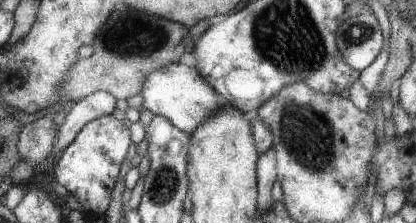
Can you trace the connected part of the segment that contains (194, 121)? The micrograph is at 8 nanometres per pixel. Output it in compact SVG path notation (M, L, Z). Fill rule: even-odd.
M180 63L168 64L164 68L152 70L142 84L142 104L140 108L152 112L154 115L162 115L168 118L176 128L186 132L189 136L208 118L216 108L220 108L224 102L220 95L204 82L195 67Z

